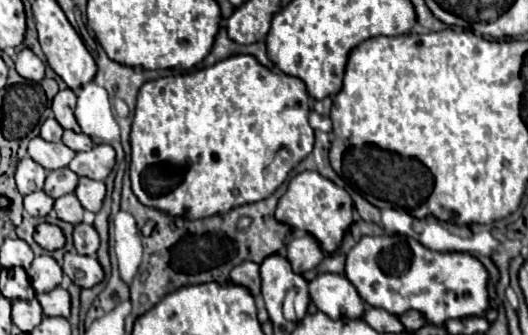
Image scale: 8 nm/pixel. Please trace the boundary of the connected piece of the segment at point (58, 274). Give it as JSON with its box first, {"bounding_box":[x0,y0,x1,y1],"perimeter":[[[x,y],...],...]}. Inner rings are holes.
{"bounding_box":[27,254,63,294],"perimeter":[[[47,254],[37,256],[31,264],[31,268],[27,270],[27,274],[29,274],[31,286],[35,288],[37,294],[51,292],[53,288],[57,288],[61,284],[61,278],[63,278],[61,266]]]}

